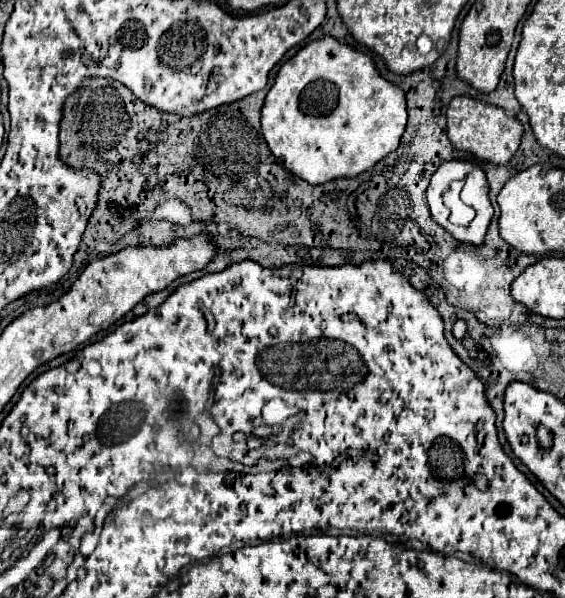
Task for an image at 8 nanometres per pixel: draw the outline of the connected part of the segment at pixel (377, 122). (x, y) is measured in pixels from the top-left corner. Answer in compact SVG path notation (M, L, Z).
M335 38L313 40L287 60L281 66L261 110L261 132L275 160L285 170L299 174L299 178L313 186L337 178L357 178L371 170L379 160L397 150L399 136L405 132L405 122L407 110L403 90L381 78L371 56Z

